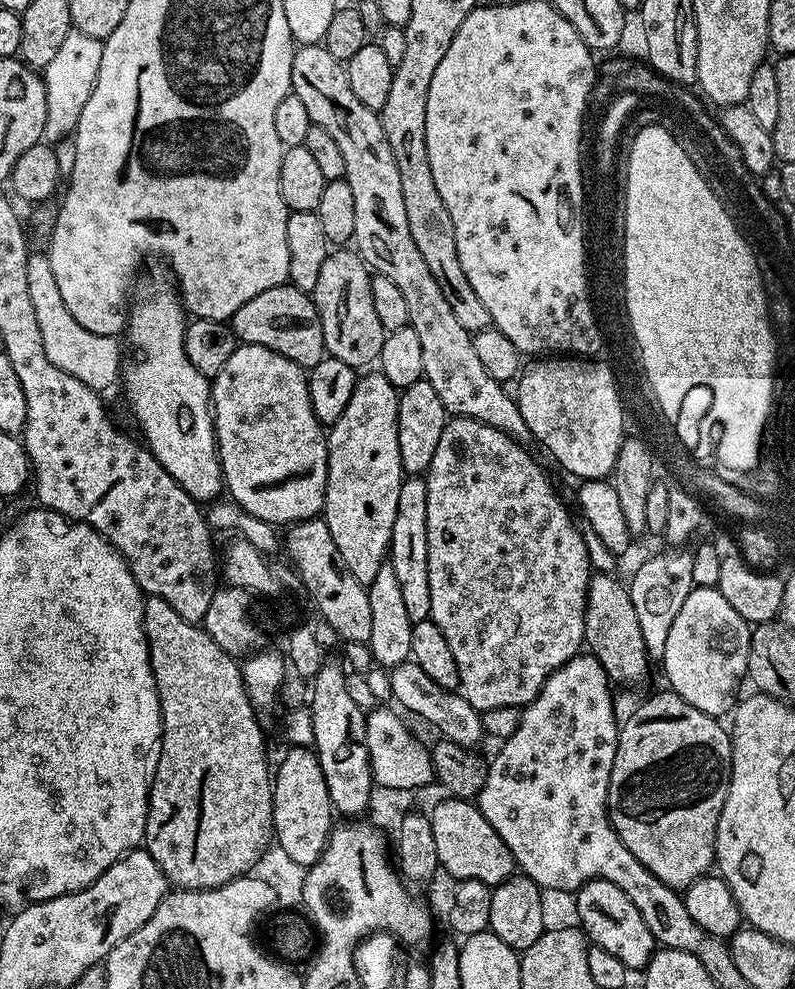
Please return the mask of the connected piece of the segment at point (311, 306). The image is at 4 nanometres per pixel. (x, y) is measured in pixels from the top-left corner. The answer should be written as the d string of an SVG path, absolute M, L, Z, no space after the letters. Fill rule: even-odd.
M291 282L279 284L270 290L262 290L262 294L258 294L258 298L250 298L250 302L246 302L246 306L238 306L230 323L232 333L236 335L240 344L266 346L270 350L290 358L295 364L301 365L305 369L311 370L314 366L318 366L318 362L322 362L326 355L322 338L322 322L316 304L309 293L298 290Z

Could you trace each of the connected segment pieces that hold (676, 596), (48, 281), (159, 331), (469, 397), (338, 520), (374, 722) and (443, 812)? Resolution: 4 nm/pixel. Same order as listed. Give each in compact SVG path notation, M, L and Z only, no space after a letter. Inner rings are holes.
M688 550L668 551L672 552L660 552L657 556L650 557L645 564L638 565L632 581L627 581L626 584L630 602L634 602L634 610L638 613L638 627L642 629L646 650L652 658L663 657L670 626L674 626L674 618L678 618L678 610L682 610L682 602L690 598L694 587L692 552Z
M29 255L26 266L26 282L30 289L30 303L34 305L34 314L38 317L38 327L42 329L42 347L46 350L46 358L58 366L58 370L66 370L66 374L74 374L78 382L86 382L96 392L107 393L112 383L122 376L120 368L120 340L114 336L90 334L74 319L70 310L66 310L66 302L62 302L62 293L58 290L58 281L54 278L54 270L50 270L47 255Z
M156 288L137 300L135 297L128 312L126 337L134 347L140 348L141 356L129 372L127 369L123 373L124 396L148 439L148 451L168 471L170 478L196 501L212 502L221 495L222 473L212 422L210 380L194 370L186 358L186 309L179 295L169 288Z
M320 44L297 47L292 53L291 95L305 104L312 122L327 130L342 149L342 159L346 162L344 179L354 194L355 251L375 275L390 278L402 290L410 310L408 323L417 332L422 346L424 379L434 386L438 398L442 398L445 412L486 422L514 440L531 441L531 430L523 421L517 401L504 393L505 385L501 381L486 374L474 351L473 333L467 332L462 322L454 318L454 310L450 310L438 282L434 282L434 274L430 274L418 246L414 246L394 150L386 142L386 130L382 130L378 113L370 110L370 106L362 106L354 90L350 90L347 67Z
M372 370L369 376L361 375L354 386L354 394L350 394L350 402L346 402L346 410L342 410L342 418L334 422L327 429L326 439L328 442L328 477L326 478L326 498L324 499L324 511L322 518L330 530L330 535L334 537L334 546L338 546L338 554L342 554L342 562L350 569L350 574L358 578L366 586L374 582L374 577L378 575L378 570L389 559L390 549L392 547L392 531L394 530L394 514L398 514L398 490L400 481L405 475L402 466L402 458L398 454L398 402L400 401L400 392L394 387L385 376L378 370Z
M377 706L364 717L366 726L366 750L368 761L372 767L372 779L377 785L386 787L402 787L411 790L424 788L434 780L432 770L432 753L408 729L408 724L403 720L399 711L391 712L391 707Z
M444 798L441 804L430 809L434 843L438 845L440 868L448 871L457 881L477 880L487 886L501 884L514 872L512 852L498 838L498 830L486 822L479 807L472 800Z

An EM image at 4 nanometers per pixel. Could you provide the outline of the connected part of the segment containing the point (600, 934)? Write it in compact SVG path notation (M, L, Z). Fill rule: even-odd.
M591 880L586 882L575 893L577 902L579 927L585 937L595 947L607 950L614 954L618 962L622 962L630 970L643 970L647 968L650 958L658 950L654 934L650 934L650 926L646 926L646 918L638 914L638 906L614 886L609 880Z

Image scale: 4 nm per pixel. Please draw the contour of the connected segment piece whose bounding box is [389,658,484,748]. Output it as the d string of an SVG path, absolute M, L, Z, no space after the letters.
M410 658L389 669L389 674L392 700L395 703L398 702L401 705L398 706L403 711L408 710L426 720L440 731L439 735L443 739L458 742L459 745L471 748L478 746L476 744L484 736L483 717L459 691L438 686L432 678L423 673L422 667Z

